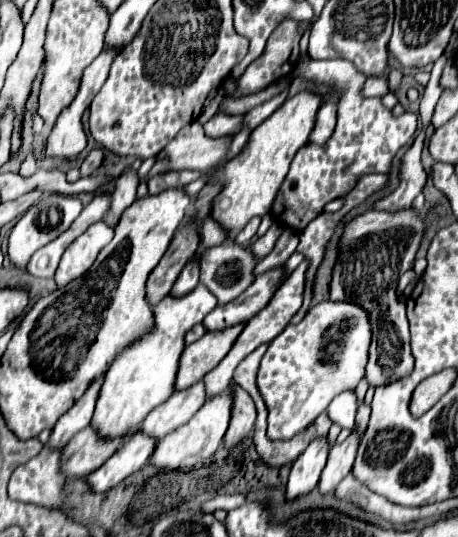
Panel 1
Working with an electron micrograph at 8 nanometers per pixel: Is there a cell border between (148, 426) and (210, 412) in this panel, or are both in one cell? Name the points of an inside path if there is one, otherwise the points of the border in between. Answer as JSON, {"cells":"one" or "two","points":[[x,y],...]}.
{"cells":"two","points":[[159,441],[164,436],[170,435],[170,432],[182,427],[182,424],[189,422],[190,418],[206,403],[207,398]]}

